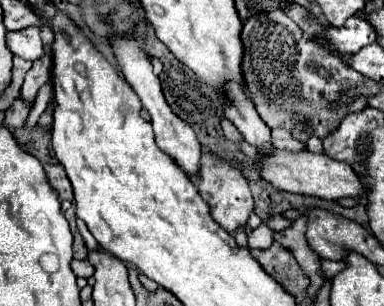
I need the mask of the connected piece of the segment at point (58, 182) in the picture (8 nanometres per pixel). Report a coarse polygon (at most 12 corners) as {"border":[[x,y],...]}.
{"border":[[44,165],[46,179],[60,199],[72,201],[70,179],[62,165]]}

